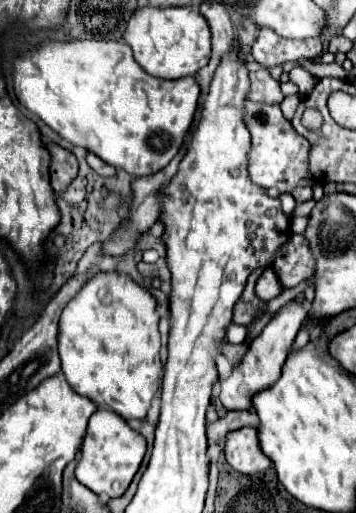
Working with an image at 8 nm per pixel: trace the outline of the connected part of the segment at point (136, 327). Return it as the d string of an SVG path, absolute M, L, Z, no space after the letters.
M98 272L94 278L78 290L78 294L66 304L60 318L58 350L62 360L62 372L68 384L80 396L90 398L98 406L106 406L120 414L124 420L146 418L150 402L156 392L156 380L160 376L160 316L156 312L156 298L122 272Z

